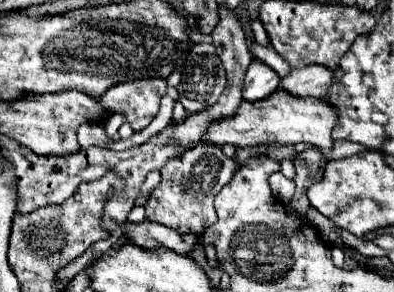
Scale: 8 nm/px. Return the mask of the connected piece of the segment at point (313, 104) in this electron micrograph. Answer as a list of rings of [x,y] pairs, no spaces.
[[[277,89],[269,97],[261,101],[243,101],[239,109],[223,117],[219,121],[209,123],[207,131],[203,133],[203,143],[211,143],[217,147],[223,145],[235,145],[235,147],[249,147],[249,145],[299,145],[299,143],[309,143],[317,145],[321,151],[329,151],[333,147],[331,139],[331,129],[335,127],[335,109],[331,105],[325,105],[321,99],[301,99],[293,97],[287,91]]]

